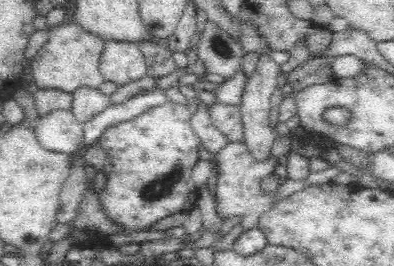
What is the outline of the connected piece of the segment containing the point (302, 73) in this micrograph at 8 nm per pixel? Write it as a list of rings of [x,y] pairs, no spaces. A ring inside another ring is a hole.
[[[327,56],[309,57],[307,61],[304,61],[289,73],[286,83],[289,83],[297,93],[300,93],[309,85],[327,83],[327,81],[335,78],[331,61],[332,59]]]

